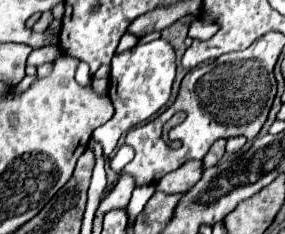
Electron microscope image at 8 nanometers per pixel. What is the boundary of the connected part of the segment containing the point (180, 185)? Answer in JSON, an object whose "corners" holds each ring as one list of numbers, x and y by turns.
{"corners":[[189,160,180,166,178,170,170,172,168,176,164,176,162,180,158,180,154,186,156,190,162,192,174,192,174,194,184,194,186,188,194,186,202,175,202,162,199,160]]}

